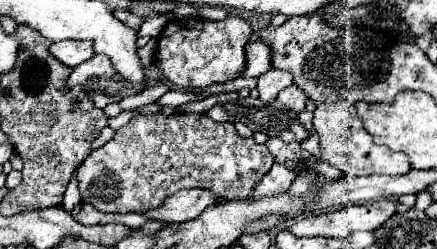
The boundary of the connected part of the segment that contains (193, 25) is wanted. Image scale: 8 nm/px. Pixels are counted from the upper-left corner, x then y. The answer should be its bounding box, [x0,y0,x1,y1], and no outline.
[155,17,251,89]

